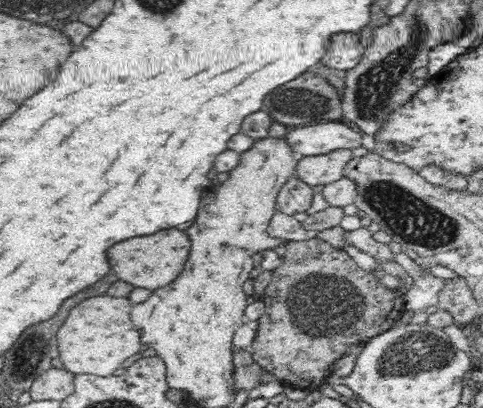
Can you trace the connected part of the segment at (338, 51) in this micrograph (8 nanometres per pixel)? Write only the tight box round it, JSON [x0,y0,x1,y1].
[320,35,365,72]

